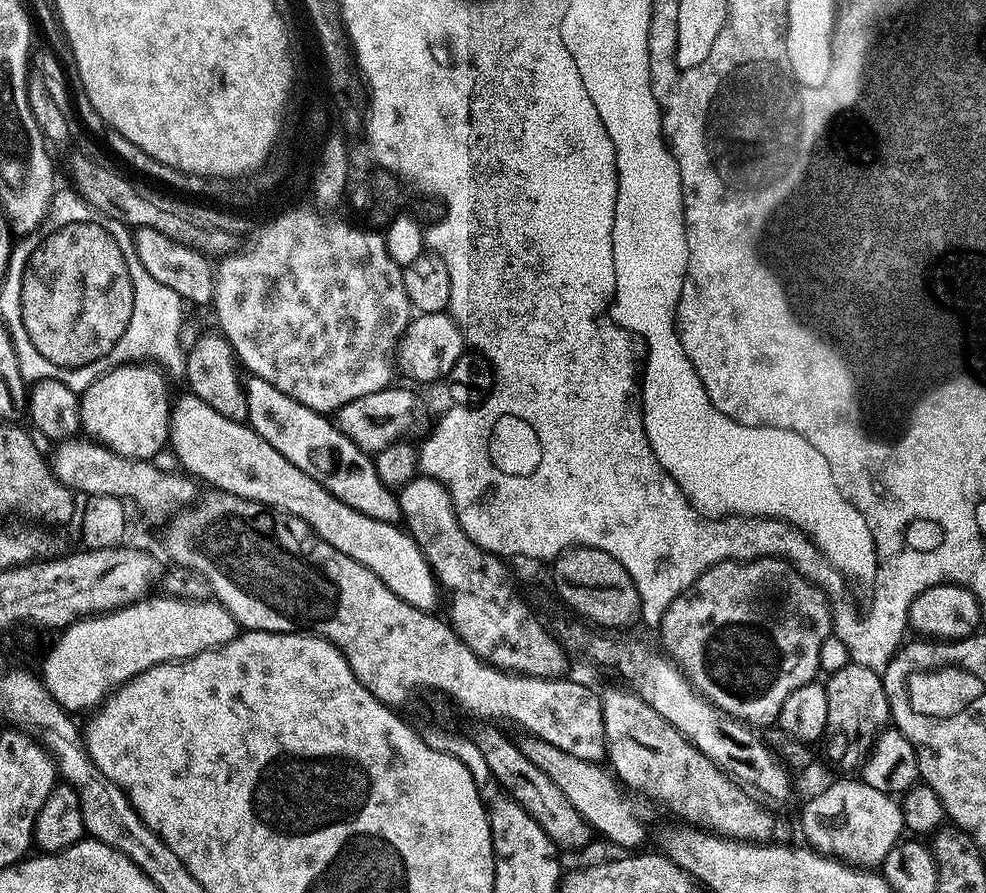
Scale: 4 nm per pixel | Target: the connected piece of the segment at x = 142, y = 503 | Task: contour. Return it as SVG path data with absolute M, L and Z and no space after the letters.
M73 438L62 440L50 452L50 467L53 476L71 488L73 493L84 492L85 497L96 495L110 495L123 498L130 502L133 500L140 508L145 508L145 513L150 514L156 508L165 508L172 502L177 502L184 496L188 486L182 483L183 475L171 476L160 468L155 468L155 463L147 460L128 460L117 452L112 452L104 445L93 442L91 439Z

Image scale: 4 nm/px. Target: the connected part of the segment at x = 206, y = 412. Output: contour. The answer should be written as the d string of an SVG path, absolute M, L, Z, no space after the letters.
M191 394L183 395L177 400L175 397L170 408L170 448L176 451L181 466L185 468L183 471L189 477L213 489L228 492L229 495L236 496L240 500L252 500L255 504L263 504L269 510L288 512L291 516L297 516L309 524L327 544L334 546L334 550L366 566L366 570L376 575L398 599L413 604L423 612L432 612L435 609L436 596L438 597L436 577L433 576L432 568L426 562L426 558L420 553L420 547L413 542L412 537L403 527L376 520L374 517L368 517L358 510L351 509L345 502L339 501L334 494L328 493L309 474L303 473L298 466L294 466L293 462L288 462L247 423L238 424L233 420L222 418L222 414L206 406L202 398Z

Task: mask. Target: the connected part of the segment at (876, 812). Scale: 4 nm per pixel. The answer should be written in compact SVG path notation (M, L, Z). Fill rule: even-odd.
M859 778L840 780L829 788L828 785L821 787L818 796L805 801L803 808L805 841L815 851L857 870L879 869L905 831L899 803L889 793L874 790L874 786Z

